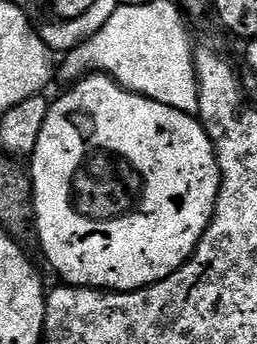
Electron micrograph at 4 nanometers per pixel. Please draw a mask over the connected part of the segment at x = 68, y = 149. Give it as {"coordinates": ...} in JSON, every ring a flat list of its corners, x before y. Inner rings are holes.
{"coordinates":[[92,74,83,77,82,80,76,80,70,85,71,88,59,101,52,103,47,109,47,117,45,118,45,126,41,126,41,138,37,138,37,146,35,153,29,157,29,175,31,177,31,199,33,201,33,232,39,235,39,244,43,247,43,256,51,263,51,268,60,276,64,285,73,288,98,288,109,292,135,292,139,288,148,288,150,284,161,282,165,278,169,278,178,268,187,260,191,259,196,248,199,247,203,231,211,225,211,221,215,214,215,203,217,202,217,194,219,193,219,163,215,157,215,147,213,146,209,134,205,134,203,125,192,113,173,110,157,102,156,100,148,100,146,96,139,96,135,92,129,92,126,88,122,88,116,84,110,76,106,74]]}

